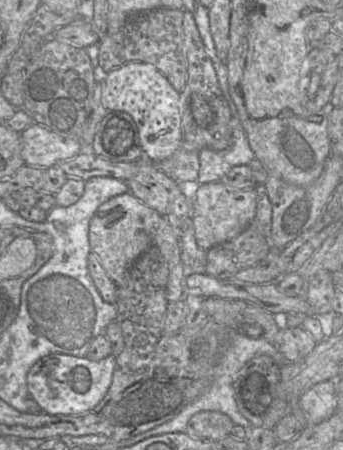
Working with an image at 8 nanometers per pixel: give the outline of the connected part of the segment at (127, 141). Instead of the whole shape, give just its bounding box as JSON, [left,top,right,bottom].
[91,111,146,162]

